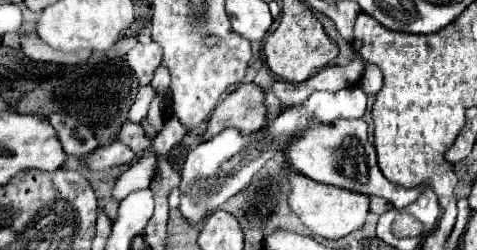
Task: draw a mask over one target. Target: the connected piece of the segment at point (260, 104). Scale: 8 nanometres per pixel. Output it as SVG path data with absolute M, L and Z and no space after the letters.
M241 84L213 112L205 138L225 128L237 128L243 134L263 128L267 122L267 92L257 84Z

